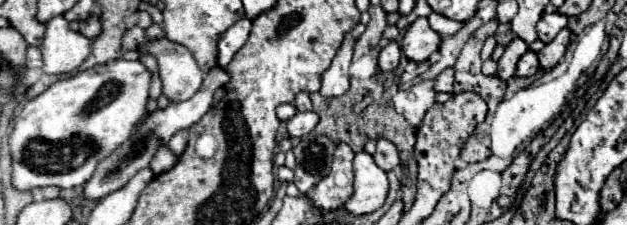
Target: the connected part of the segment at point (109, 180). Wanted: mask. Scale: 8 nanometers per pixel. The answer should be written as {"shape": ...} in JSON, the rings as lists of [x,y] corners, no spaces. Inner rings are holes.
{"shape":[[[213,67],[205,79],[203,79],[203,85],[201,89],[187,101],[169,101],[169,105],[165,109],[157,109],[153,113],[147,113],[143,117],[143,121],[137,125],[135,133],[129,137],[129,141],[125,141],[125,145],[117,147],[113,153],[109,153],[109,157],[105,157],[105,161],[99,161],[93,177],[83,185],[83,197],[89,199],[89,201],[99,201],[103,197],[107,197],[109,193],[125,187],[131,177],[141,171],[141,169],[147,169],[151,159],[155,157],[157,149],[161,145],[167,145],[169,139],[177,133],[177,131],[183,131],[183,129],[189,129],[191,125],[195,125],[211,107],[213,103],[213,93],[215,89],[223,87],[225,83],[229,81],[229,75],[225,73],[225,69],[221,67]]]}

